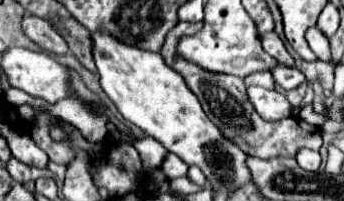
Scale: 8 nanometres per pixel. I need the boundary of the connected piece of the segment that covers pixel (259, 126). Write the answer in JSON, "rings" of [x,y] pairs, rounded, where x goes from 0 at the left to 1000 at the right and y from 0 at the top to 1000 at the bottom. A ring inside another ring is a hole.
{"rings":[[[517,109],[517,119],[483,174],[483,214],[471,234],[471,284],[477,303],[529,363],[541,393],[541,423],[558,443],[558,463],[576,483],[576,502],[593,532],[593,562],[605,562],[605,592],[680,711],[692,711],[721,771],[756,781],[756,791],[785,791],[785,781],[860,781],[860,751],[872,731],[901,731],[924,751],[936,731],[936,662],[919,622],[901,622],[866,582],[840,582],[799,607],[767,602],[733,532],[715,473],[715,423],[698,383],[674,373],[628,373],[628,363],[599,363],[599,343],[581,343],[558,323],[552,303],[535,303],[535,284],[512,284],[512,204],[523,184],[570,164],[570,144],[587,144],[581,114]]]}

